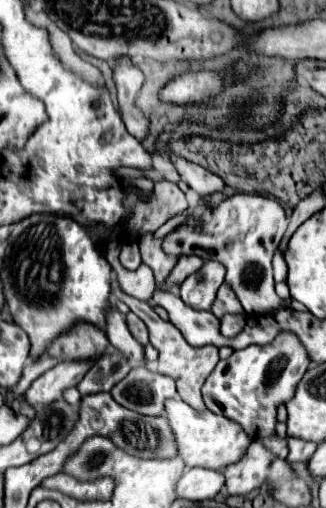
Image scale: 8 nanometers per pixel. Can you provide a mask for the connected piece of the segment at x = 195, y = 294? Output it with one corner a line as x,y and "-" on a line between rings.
208,261
200,271
184,279
184,283
180,285
180,297
186,305
200,311
208,311
222,283
224,283
224,267
216,265
216,261

